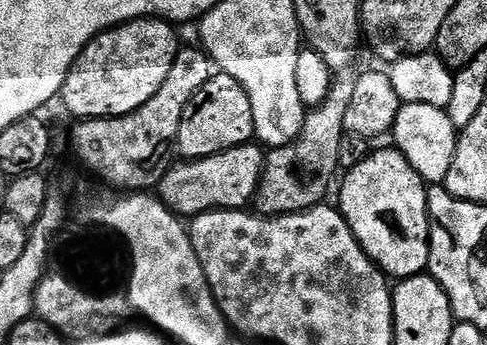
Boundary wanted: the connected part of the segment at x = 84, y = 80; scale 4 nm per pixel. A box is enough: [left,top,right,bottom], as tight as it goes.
[59,18,178,118]

